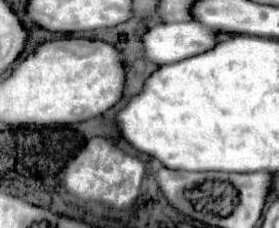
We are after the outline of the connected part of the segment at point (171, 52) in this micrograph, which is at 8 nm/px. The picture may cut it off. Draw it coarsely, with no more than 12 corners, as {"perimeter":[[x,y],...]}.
{"perimeter":[[162,23],[140,43],[156,65],[176,63],[216,45],[200,23]]}

